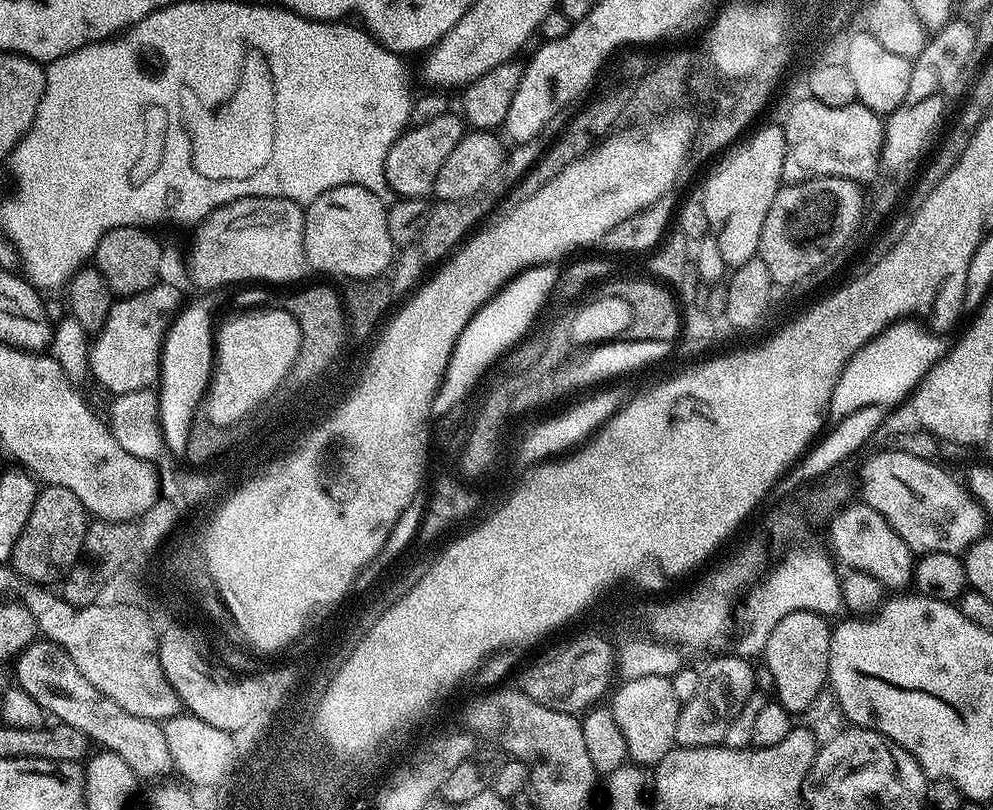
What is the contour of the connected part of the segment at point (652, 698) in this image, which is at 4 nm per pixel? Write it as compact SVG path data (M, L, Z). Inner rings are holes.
M666 676L625 679L621 684L620 689L617 687L611 693L610 707L614 718L618 718L618 726L622 726L628 755L641 766L654 766L659 760L666 758L672 748L677 747L676 731L682 701L678 694L674 694L672 681Z

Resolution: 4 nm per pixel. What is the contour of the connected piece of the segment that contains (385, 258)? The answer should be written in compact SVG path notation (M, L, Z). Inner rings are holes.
M347 184L326 190L304 208L305 261L320 272L348 280L383 277L394 264L394 245L386 226L387 217L385 201L362 186Z

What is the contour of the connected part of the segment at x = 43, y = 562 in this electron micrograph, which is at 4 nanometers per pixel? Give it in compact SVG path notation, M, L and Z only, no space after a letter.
M53 484L41 487L36 494L34 510L30 510L30 518L26 518L22 534L18 534L18 542L12 551L11 568L33 584L52 586L55 580L63 581L81 559L89 523L90 514L82 502L70 494L70 490Z

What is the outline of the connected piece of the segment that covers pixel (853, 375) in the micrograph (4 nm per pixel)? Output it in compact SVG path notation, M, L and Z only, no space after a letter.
M910 318L901 319L855 352L831 391L826 413L831 423L840 423L842 418L849 417L864 406L890 408L892 404L905 401L915 391L922 377L948 349L948 342L920 324L923 323Z

